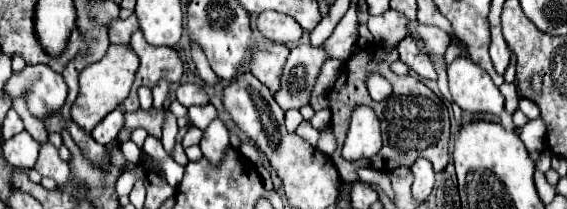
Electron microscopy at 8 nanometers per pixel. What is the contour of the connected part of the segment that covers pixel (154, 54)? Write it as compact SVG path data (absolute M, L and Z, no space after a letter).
M139 30L133 34L129 44L135 50L135 54L141 58L141 66L135 74L135 82L133 82L133 88L129 92L129 98L123 102L121 108L125 112L135 112L135 110L139 110L137 88L139 86L153 88L159 80L165 80L169 84L179 82L183 76L183 62L181 62L175 48L151 46Z

